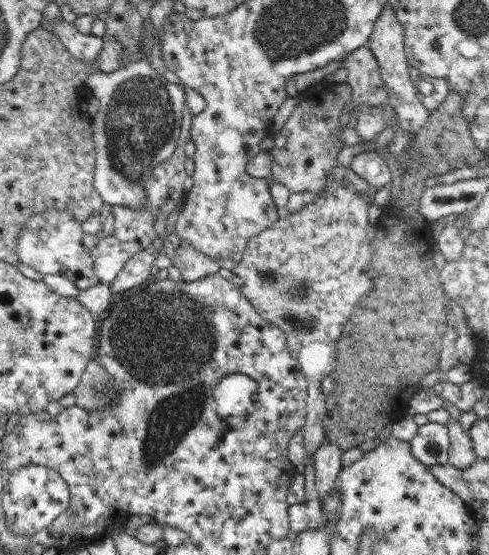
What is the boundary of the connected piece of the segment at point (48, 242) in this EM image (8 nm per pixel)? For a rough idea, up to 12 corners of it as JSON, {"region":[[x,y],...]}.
{"region":[[68,211],[36,215],[17,256],[44,275],[97,285],[92,250]]}

